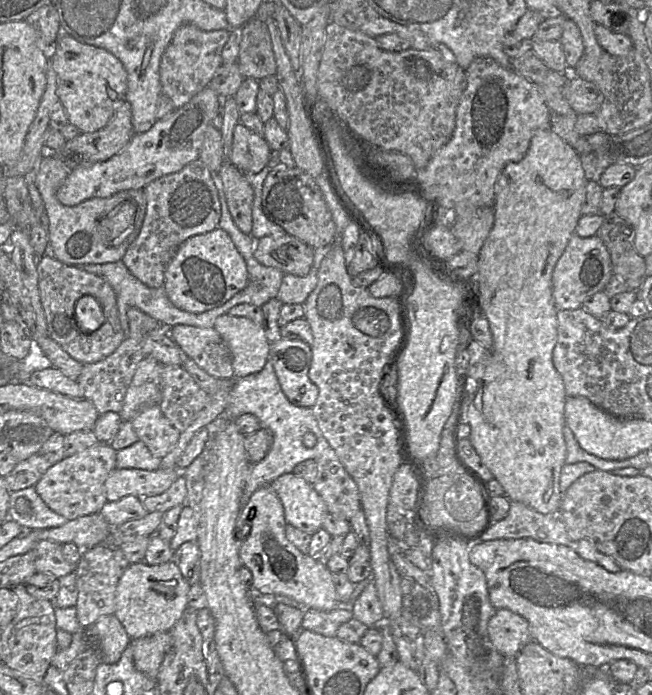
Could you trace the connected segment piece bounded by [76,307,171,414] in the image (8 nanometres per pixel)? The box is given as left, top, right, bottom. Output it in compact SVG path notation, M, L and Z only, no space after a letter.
M130 307L127 311L130 326L130 334L119 345L119 347L108 357L89 364L84 367L80 375L76 378L84 392L84 398L93 403L99 413L108 411L120 413L127 390L132 382L139 363L146 357L144 346L150 333L156 329L170 329L152 316L144 313L137 307Z

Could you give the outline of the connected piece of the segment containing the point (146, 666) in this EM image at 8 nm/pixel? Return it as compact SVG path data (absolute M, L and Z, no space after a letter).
M160 632L131 639L130 644L136 670L151 679L156 679L164 656L172 644L170 633Z

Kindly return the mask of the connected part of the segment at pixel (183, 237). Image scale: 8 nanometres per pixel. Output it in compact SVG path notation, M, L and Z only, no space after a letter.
M199 158L176 173L152 181L143 190L147 203L144 221L139 235L130 244L121 260L128 270L147 286L164 288L165 272L182 243L192 236L210 232L219 226L221 204L212 172Z

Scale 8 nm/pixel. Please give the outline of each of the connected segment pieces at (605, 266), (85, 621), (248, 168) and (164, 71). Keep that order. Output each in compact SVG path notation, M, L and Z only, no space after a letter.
M574 233L552 272L552 295L558 310L575 310L590 296L603 291L613 276L613 265L608 249L597 236L581 238Z
M95 545L82 549L81 557L75 568L78 590L75 608L78 622L82 628L91 626L102 616L114 614L117 586L129 564L119 548Z
M241 122L233 132L230 162L243 173L259 173L269 162L271 149L264 139Z
M183 24L176 29L160 61L162 94L157 101L157 119L169 116L208 86L216 70L222 65L221 53L229 35L230 31L227 29L204 31L194 24Z

